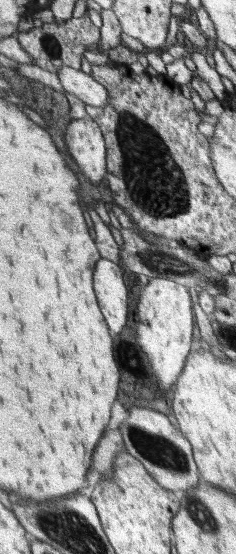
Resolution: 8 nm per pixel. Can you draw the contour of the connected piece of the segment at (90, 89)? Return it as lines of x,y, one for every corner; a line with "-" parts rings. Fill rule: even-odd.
67,66
59,67
59,69
58,74
61,78
61,85
65,87
67,93
83,101
87,108
99,109
110,102
109,90
101,85
91,74

